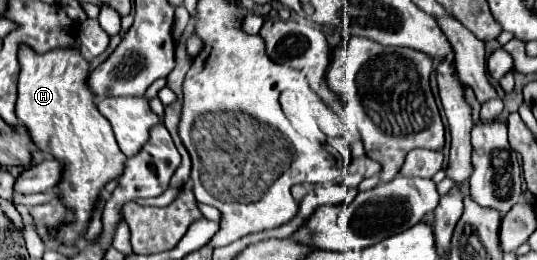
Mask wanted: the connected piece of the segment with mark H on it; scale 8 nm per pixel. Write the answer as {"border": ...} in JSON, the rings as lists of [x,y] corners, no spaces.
{"border":[[[28,45],[18,47],[20,81],[16,115],[30,131],[38,149],[48,151],[64,163],[64,175],[58,183],[58,195],[64,205],[74,209],[74,219],[56,231],[62,243],[76,243],[92,217],[92,209],[104,185],[116,179],[126,155],[116,145],[110,123],[96,109],[96,95],[88,87],[88,61],[78,47],[58,47],[46,53],[36,53]]]}

